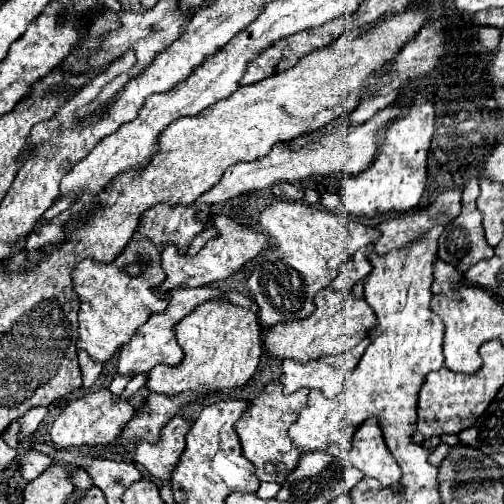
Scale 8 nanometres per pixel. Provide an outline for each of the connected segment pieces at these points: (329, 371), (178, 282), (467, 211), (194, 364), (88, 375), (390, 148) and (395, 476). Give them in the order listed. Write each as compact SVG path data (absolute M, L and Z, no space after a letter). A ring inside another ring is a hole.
M366 340L346 354L324 356L306 364L292 362L286 358L282 364L284 392L292 394L298 388L316 388L324 392L326 398L334 398L340 392L340 376L346 376L346 372L350 372L356 366L364 350Z
M214 216L212 218L212 226L216 226L220 230L220 238L212 238L206 242L206 246L196 254L196 256L188 256L188 254L180 254L176 250L174 244L166 244L164 252L162 252L162 268L166 270L166 282L162 282L162 286L158 288L160 296L168 296L168 292L176 286L204 286L210 282L218 282L218 280L226 280L232 274L236 274L246 262L254 260L260 252L268 250L268 238L260 232L254 232L238 222L234 222L228 216Z
M472 178L468 184L466 184L466 188L464 188L464 192L462 192L462 210L460 210L460 216L456 218L456 220L452 220L446 228L444 228L444 232L442 232L442 236L440 236L440 240L438 240L438 256L444 260L444 262L448 262L448 264L452 264L456 270L460 270L460 272L466 272L470 266L474 266L476 262L480 262L480 260L486 260L486 258L492 258L492 254L494 254L494 248L486 242L486 238L484 238L484 228L482 228L482 218L480 218L480 210L476 208L476 198L480 196L480 186L478 186L478 178Z
M210 300L198 306L192 314L176 324L176 338L184 346L184 362L176 368L164 364L154 366L146 374L146 388L150 392L164 396L204 396L210 392L244 388L252 382L262 362L260 326L256 312L252 308L232 306L228 300Z
M78 350L78 358L80 358L80 370L82 370L82 388L90 388L94 386L94 382L100 378L102 374L102 366L98 362L94 362L86 352Z
M418 94L408 108L406 120L394 120L388 136L378 148L378 156L368 168L356 176L344 177L338 195L346 214L374 216L374 214L402 214L414 210L424 194L428 178L428 152L434 134L434 106L424 94Z
M368 418L354 436L354 446L346 452L346 462L352 462L368 478L376 478L382 486L400 482L402 470L384 444L384 436L376 418Z

